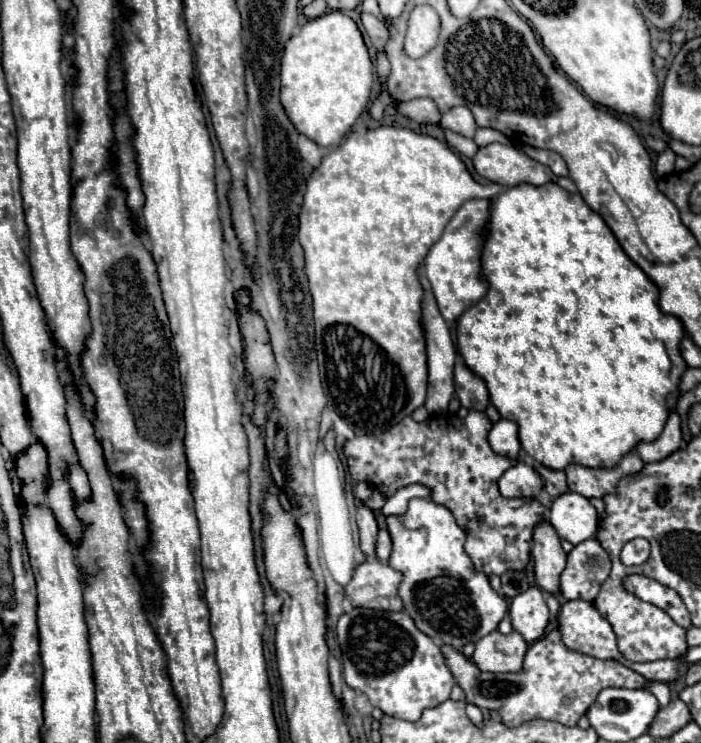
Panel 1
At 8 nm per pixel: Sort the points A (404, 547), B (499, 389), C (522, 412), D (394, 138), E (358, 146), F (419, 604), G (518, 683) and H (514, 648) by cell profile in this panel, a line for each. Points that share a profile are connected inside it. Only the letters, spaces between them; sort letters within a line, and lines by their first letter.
A F
B C
D E
G
H

